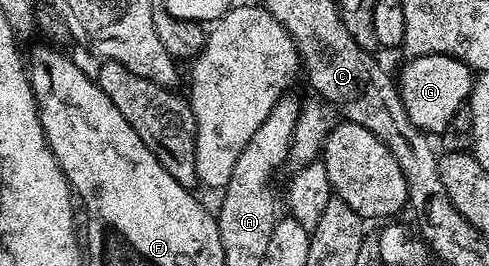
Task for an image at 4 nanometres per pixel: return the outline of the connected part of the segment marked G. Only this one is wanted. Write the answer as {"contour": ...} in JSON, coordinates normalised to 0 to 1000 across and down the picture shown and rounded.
{"contour":[[[851,207],[830,233],[824,271],[812,282],[816,361],[828,395],[828,425],[859,492],[902,500],[963,368],[965,256],[924,207]]]}

